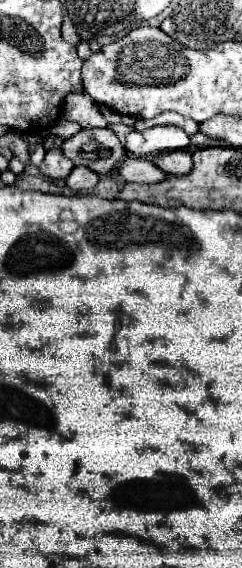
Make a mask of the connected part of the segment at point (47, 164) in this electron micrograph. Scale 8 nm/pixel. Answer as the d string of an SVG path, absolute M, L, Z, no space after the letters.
M52 148L46 152L46 158L40 164L40 172L48 178L66 178L74 168L72 160L62 154L60 148Z

